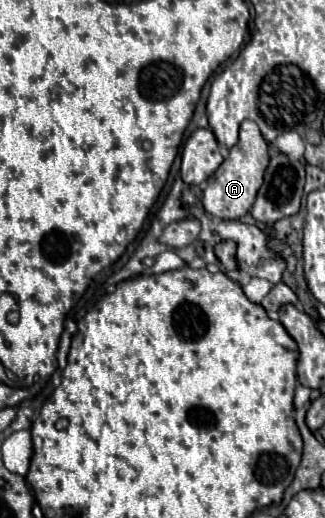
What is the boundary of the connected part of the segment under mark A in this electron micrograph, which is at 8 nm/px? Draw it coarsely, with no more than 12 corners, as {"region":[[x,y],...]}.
{"region":[[243,121],[239,143],[207,179],[203,207],[241,219],[269,163],[267,141]]}

